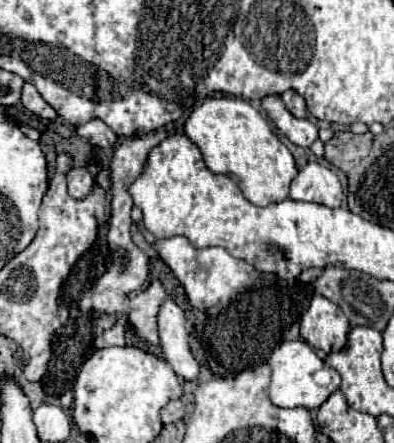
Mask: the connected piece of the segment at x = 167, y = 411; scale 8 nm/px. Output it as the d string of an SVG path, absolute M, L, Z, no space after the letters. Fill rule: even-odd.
M174 399L174 401L168 401L168 405L162 407L162 413L160 413L160 421L162 425L170 425L170 423L176 423L178 419L182 419L186 415L186 407L180 399Z

